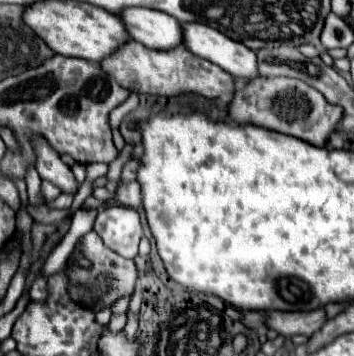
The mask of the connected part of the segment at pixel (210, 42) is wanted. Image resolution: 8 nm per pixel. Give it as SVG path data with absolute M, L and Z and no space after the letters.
M182 23L182 33L186 35L186 49L194 55L214 61L236 79L250 81L258 77L254 51L246 45L232 41L204 23Z

